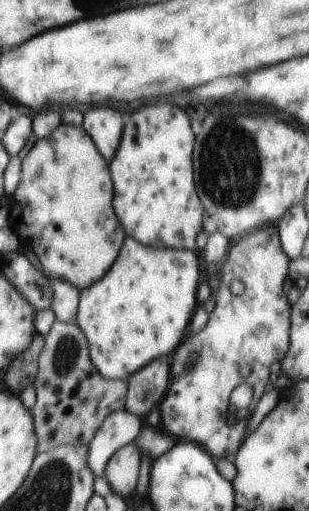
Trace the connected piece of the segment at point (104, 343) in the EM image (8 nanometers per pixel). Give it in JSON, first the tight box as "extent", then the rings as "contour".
{"extent":[75,237,199,381],"contour":[[[127,237],[111,273],[93,283],[93,287],[80,291],[75,323],[87,339],[93,366],[107,379],[127,381],[149,361],[171,353],[187,331],[193,309],[197,305],[195,295],[198,289],[199,259],[193,251],[141,247],[135,239]]]}

